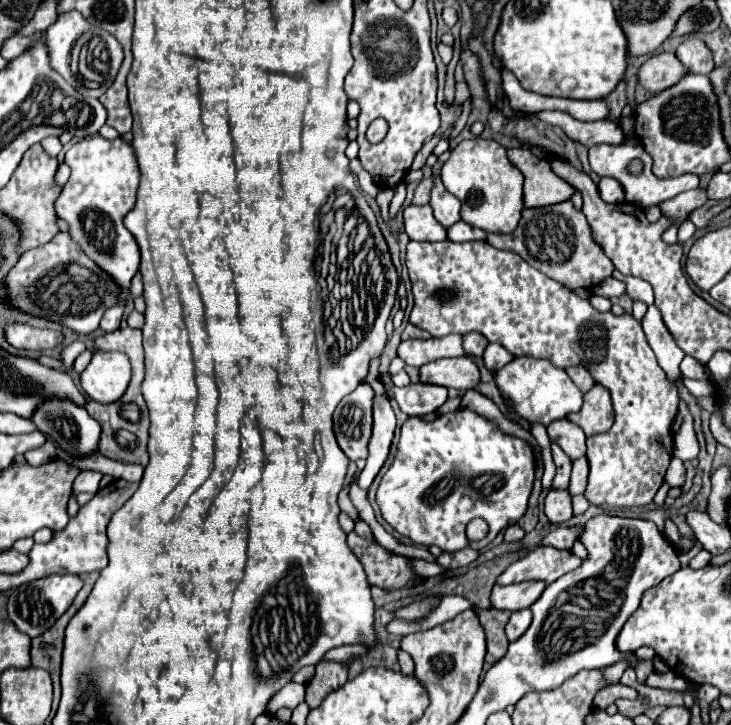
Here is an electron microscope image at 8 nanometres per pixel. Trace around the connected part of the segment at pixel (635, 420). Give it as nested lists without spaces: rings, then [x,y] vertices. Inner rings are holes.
[[[485,240],[473,242],[409,242],[407,268],[413,284],[415,306],[411,310],[411,324],[425,328],[431,336],[469,334],[479,332],[489,342],[497,342],[513,356],[543,358],[557,368],[583,366],[591,372],[593,380],[611,392],[615,408],[615,424],[609,432],[587,438],[589,482],[585,498],[593,506],[647,506],[665,482],[665,472],[673,454],[673,422],[677,416],[679,394],[677,388],[665,378],[663,368],[655,360],[655,352],[647,344],[641,322],[631,314],[615,316],[611,312],[597,312],[589,300],[575,296],[563,284],[547,278],[539,270],[531,268],[515,252],[503,252],[487,244]],[[447,288],[455,292],[449,304],[439,304],[435,292]]]

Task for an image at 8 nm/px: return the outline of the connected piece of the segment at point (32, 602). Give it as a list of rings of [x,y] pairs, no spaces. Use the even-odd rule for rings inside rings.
[[[47,576],[47,578],[39,578],[31,584],[23,584],[19,588],[13,588],[9,594],[9,602],[7,602],[7,610],[9,610],[9,620],[17,626],[19,632],[37,638],[39,634],[43,634],[45,630],[49,630],[57,618],[61,618],[61,614],[73,604],[77,592],[83,588],[83,580],[79,576]]]

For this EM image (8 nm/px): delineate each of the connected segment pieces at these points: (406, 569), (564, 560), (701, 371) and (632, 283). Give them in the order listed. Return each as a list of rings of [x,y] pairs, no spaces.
[[[355,532],[347,534],[349,548],[363,564],[369,584],[381,586],[381,588],[403,588],[415,584],[419,578],[413,574],[411,566],[403,556],[391,554],[383,546],[369,542]]]
[[[539,546],[525,558],[513,562],[499,578],[497,584],[513,584],[523,580],[545,580],[551,584],[559,576],[575,570],[581,564],[571,550],[557,550],[551,546]]]
[[[685,356],[685,358],[683,358],[683,362],[681,362],[681,372],[683,372],[687,378],[697,378],[697,380],[709,376],[709,370],[707,370],[703,364],[699,364],[695,358],[691,358],[691,356]]]
[[[614,270],[612,274],[613,278],[621,280],[621,282],[625,282],[625,286],[627,286],[625,294],[627,294],[633,302],[635,302],[635,300],[639,300],[639,302],[643,302],[643,304],[647,304],[647,306],[654,304],[654,292],[645,280],[631,278],[631,276],[623,276],[623,274],[618,270]]]

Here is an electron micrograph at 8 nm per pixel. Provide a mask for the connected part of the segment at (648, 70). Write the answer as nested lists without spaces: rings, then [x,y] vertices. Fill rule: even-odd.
[[[663,52],[663,54],[655,54],[651,56],[637,72],[637,82],[639,86],[643,86],[647,92],[657,94],[663,88],[673,86],[683,74],[687,74],[687,70],[683,68],[683,64],[677,60],[675,54],[671,52]]]

